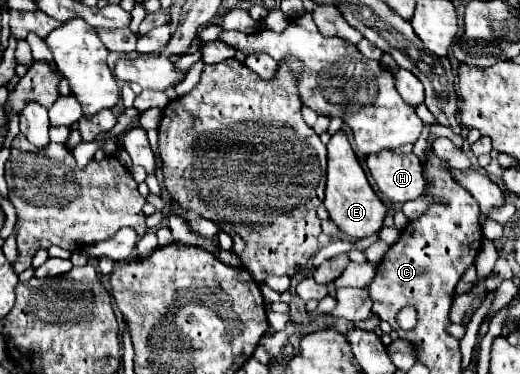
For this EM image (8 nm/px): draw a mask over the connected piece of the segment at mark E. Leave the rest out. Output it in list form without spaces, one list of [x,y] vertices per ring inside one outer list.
[[[337,131],[329,145],[329,167],[327,167],[327,189],[325,189],[325,209],[329,213],[329,219],[349,237],[349,239],[363,239],[373,233],[379,233],[383,227],[383,219],[387,213],[387,207],[377,197],[377,193],[371,189],[365,171],[361,169],[347,135],[343,131]]]

